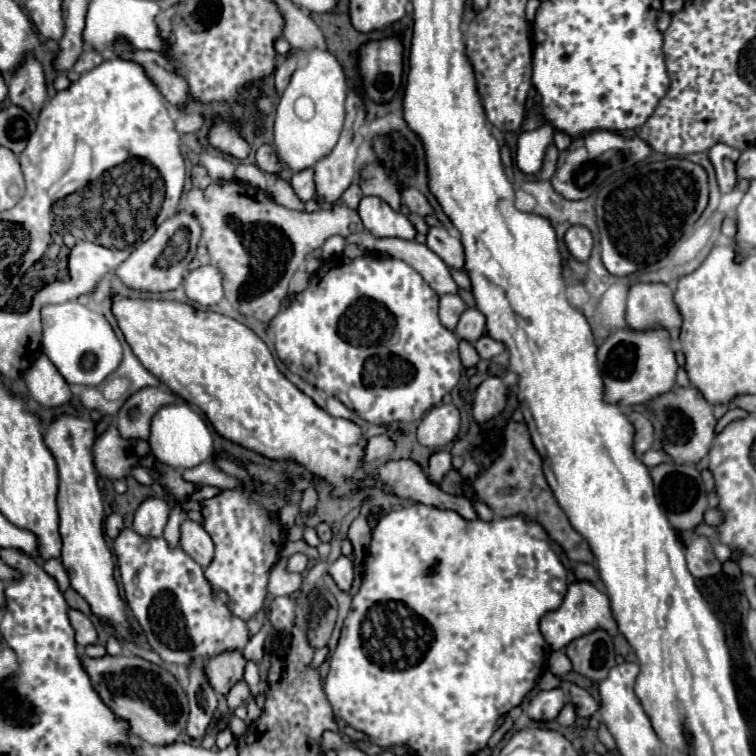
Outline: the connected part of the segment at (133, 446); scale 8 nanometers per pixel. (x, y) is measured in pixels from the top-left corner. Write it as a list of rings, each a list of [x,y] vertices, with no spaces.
[[[109,427],[93,447],[97,473],[107,479],[123,479],[131,473],[131,467],[139,465],[139,459],[149,453],[147,441],[123,439],[117,427]]]

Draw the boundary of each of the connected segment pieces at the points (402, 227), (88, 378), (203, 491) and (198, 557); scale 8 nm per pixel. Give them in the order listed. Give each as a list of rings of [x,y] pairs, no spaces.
[[[363,197],[357,213],[373,237],[399,237],[413,241],[417,235],[417,229],[409,217],[401,211],[393,211],[385,201],[379,201],[379,197]]]
[[[67,301],[43,307],[41,319],[43,319],[41,349],[59,369],[59,373],[67,379],[67,383],[97,387],[119,367],[121,343],[105,315],[77,301]]]
[[[200,486],[195,493],[193,493],[189,499],[194,501],[202,501],[210,499],[216,496],[220,492],[220,489],[211,486]]]
[[[185,521],[181,525],[181,547],[203,569],[209,567],[209,563],[213,561],[213,549],[215,549],[215,545],[213,545],[209,533],[205,531],[205,527],[201,523]]]

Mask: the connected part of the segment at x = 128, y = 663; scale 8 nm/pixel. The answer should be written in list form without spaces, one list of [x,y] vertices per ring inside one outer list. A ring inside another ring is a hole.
[[[105,655],[101,659],[81,657],[95,691],[117,717],[123,717],[131,725],[131,735],[157,747],[173,745],[177,737],[185,731],[189,717],[187,693],[179,681],[161,665],[149,663],[137,655]]]

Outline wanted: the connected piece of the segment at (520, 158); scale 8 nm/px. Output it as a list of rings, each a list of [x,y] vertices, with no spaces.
[[[545,123],[543,127],[535,129],[535,133],[521,133],[519,147],[517,147],[517,165],[523,173],[535,175],[541,171],[545,149],[553,143],[553,125]]]

